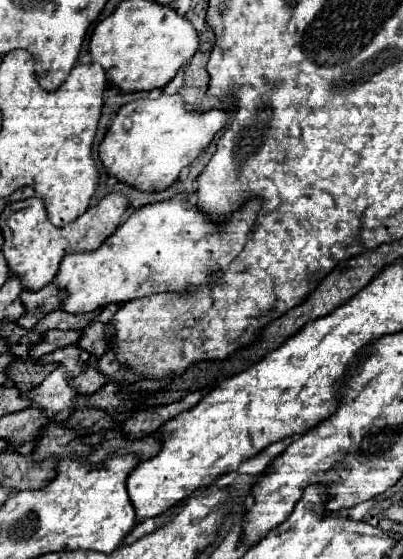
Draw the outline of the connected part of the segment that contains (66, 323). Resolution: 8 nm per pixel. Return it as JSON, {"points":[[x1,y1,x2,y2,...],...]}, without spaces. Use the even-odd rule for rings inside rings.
{"points":[[61,309,49,313,47,317,43,317,35,327,33,331,35,333,45,333,47,329,83,329,87,327,95,317,99,315,99,311,93,311,93,313,83,313,83,315,71,315,71,313,65,313]]}

